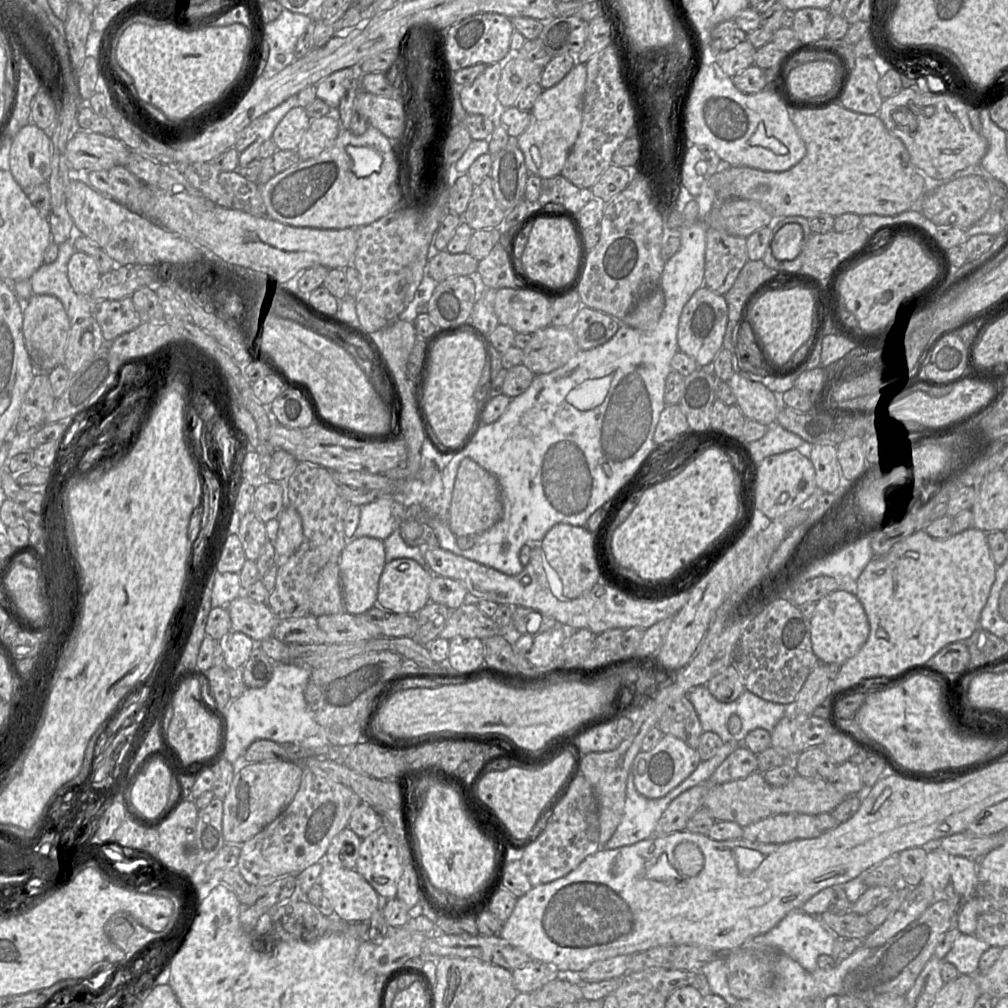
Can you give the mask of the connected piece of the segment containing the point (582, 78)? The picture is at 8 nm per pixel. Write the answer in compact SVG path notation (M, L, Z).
M576 62L561 81L551 88L543 89L535 101L529 112L528 127L516 138L529 174L541 179L553 178L561 174L581 128L586 78L585 63Z

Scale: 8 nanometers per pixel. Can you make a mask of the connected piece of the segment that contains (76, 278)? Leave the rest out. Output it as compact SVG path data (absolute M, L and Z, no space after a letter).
M75 251L68 262L68 279L75 292L90 297L101 279L96 260L84 252Z

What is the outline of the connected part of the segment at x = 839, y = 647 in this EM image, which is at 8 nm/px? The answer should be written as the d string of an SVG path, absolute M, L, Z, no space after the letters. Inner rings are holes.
M836 590L821 598L810 622L812 649L820 663L843 664L858 653L870 633L870 624L862 603L854 593L847 590Z

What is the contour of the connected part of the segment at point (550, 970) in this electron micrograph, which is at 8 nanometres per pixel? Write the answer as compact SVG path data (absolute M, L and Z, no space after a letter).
M530 960L512 971L514 986L519 993L531 993L556 980L559 971L554 964Z

